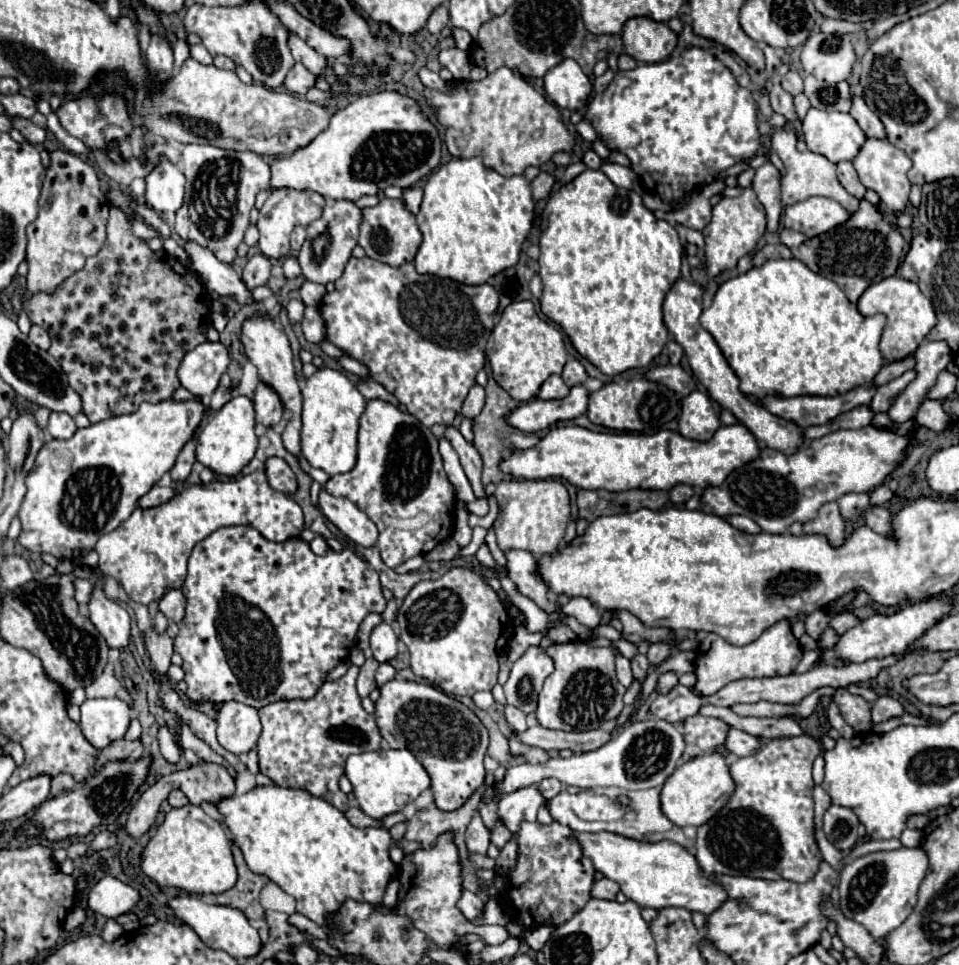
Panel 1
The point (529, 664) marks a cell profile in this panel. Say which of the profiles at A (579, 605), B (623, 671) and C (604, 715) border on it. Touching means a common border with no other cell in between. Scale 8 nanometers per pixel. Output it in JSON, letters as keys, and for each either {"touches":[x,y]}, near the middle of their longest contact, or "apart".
{"A":"apart","B":"apart","C":{"touches":[544,680]}}

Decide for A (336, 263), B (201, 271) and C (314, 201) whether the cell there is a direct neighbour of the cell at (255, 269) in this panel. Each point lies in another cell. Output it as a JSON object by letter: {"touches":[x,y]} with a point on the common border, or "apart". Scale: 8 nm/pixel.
{"A":"apart","B":{"touches":[244,281]},"C":{"touches":[268,257]}}

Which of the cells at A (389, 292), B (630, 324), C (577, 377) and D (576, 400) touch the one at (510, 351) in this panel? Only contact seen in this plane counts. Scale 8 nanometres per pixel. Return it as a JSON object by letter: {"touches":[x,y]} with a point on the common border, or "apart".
{"A":{"touches":[489,337]},"B":{"touches":[560,329]},"C":{"touches":[564,364]},"D":{"touches":[528,400]}}

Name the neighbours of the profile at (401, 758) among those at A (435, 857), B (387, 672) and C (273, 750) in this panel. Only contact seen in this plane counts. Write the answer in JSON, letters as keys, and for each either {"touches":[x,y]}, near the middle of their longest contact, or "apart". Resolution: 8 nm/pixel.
{"A":"apart","B":"apart","C":{"touches":[357,753]}}

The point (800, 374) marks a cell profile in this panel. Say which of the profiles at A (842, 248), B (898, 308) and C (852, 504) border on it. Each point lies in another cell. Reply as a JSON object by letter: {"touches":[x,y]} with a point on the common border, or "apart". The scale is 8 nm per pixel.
{"A":{"touches":[826,278]},"B":{"touches":[881,333]},"C":"apart"}

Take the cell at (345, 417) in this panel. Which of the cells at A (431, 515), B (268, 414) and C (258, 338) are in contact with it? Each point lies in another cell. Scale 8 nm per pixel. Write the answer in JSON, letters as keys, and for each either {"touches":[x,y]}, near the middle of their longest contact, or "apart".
{"A":{"touches":[356,444]},"B":"apart","C":{"touches":[300,437]}}

